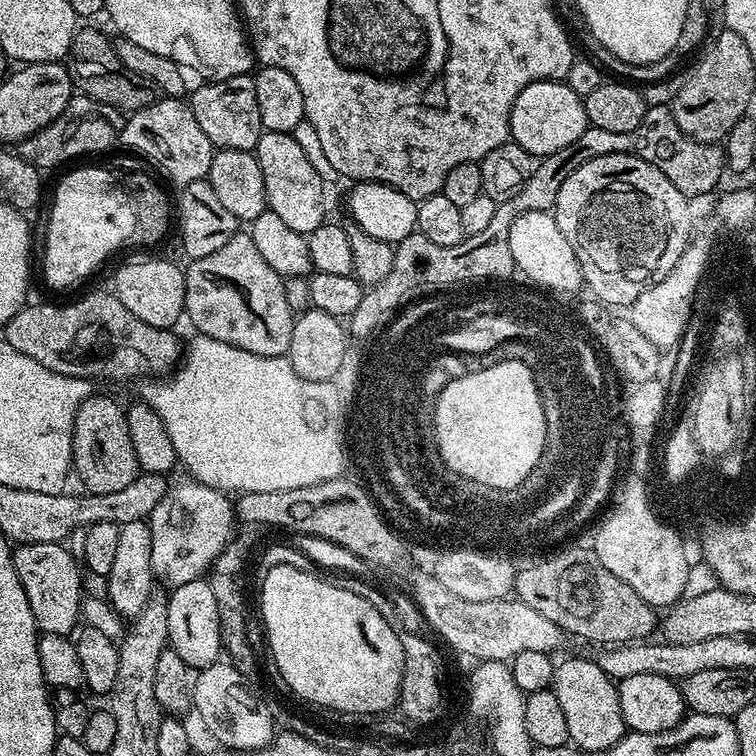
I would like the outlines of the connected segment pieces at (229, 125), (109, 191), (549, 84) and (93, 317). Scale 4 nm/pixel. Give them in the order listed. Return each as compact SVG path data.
M251 75L235 76L225 80L201 83L201 88L190 99L194 118L206 133L206 138L217 148L253 151L260 141L260 115L258 98L254 94L254 79Z
M76 168L60 180L52 213L48 216L48 237L44 240L44 280L52 288L72 288L84 280L107 256L112 256L134 234L134 212L127 195L104 168Z
M539 80L518 94L508 130L515 144L525 148L533 158L543 158L562 150L562 146L570 146L570 142L574 142L574 138L589 126L583 99L571 90L568 83Z
M111 291L92 292L73 304L31 304L20 308L10 322L3 324L2 340L14 346L18 354L42 362L46 370L99 382L111 376L116 380L128 380L131 376L160 378L171 369L171 364L181 363L182 340L180 344L175 331L146 326Z

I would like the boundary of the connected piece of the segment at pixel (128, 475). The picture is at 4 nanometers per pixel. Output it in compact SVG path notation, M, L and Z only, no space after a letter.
M87 396L78 406L72 427L72 467L84 483L88 494L115 494L141 475L134 442L130 442L130 426L125 409L108 396Z

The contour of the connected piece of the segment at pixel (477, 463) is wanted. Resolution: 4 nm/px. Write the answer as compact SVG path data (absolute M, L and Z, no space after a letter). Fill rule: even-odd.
M501 359L488 365L489 368L480 368L477 372L468 370L464 377L450 382L434 400L433 415L440 431L440 448L444 452L444 460L448 460L452 468L460 468L460 472L476 476L476 480L484 480L484 484L512 486L514 478L520 477L522 470L530 466L534 443L543 433L544 420L538 418L543 404L531 370L519 359Z

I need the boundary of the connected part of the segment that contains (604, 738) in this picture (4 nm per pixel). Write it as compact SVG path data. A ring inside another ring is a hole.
M576 656L573 660L564 660L561 664L559 661L555 665L550 691L562 705L568 739L581 753L599 754L625 736L622 706L618 702L616 685L617 681L606 675L595 659L583 660Z

